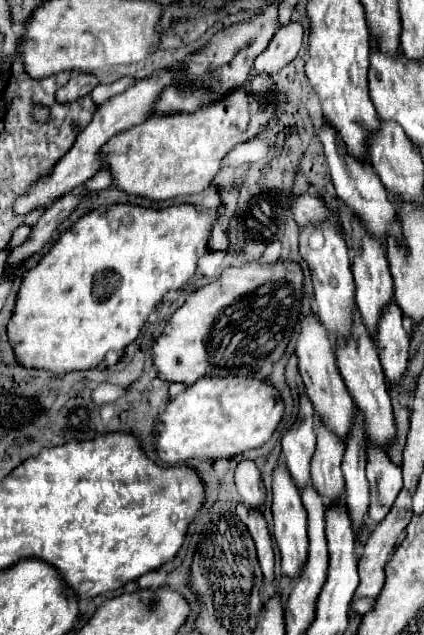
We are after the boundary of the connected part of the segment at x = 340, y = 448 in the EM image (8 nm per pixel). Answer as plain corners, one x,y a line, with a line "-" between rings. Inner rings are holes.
317,420
317,446
311,458
311,482
325,502
339,500
345,492
341,462
345,444
321,420

